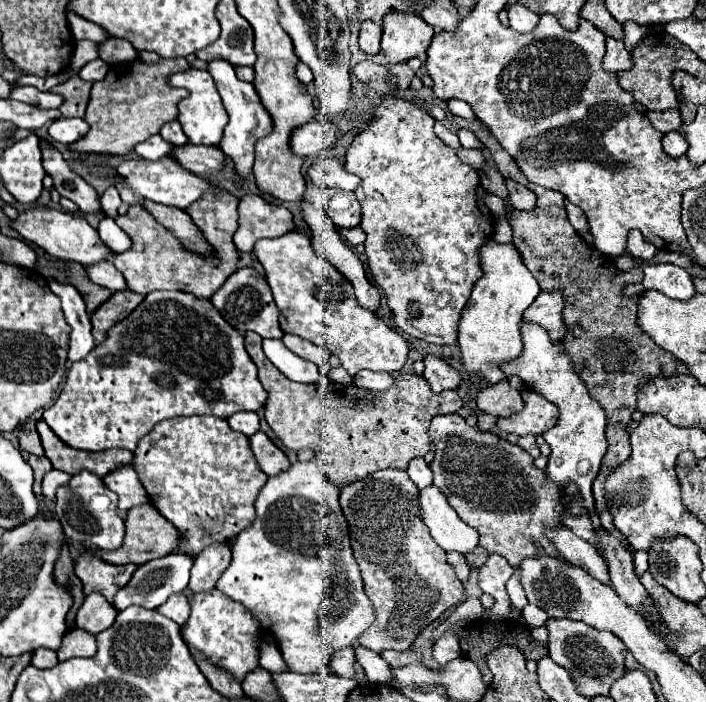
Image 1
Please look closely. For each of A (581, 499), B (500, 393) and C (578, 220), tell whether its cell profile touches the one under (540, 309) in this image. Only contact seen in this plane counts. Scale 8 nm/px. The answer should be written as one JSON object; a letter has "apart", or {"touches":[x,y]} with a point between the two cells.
{"A":{"touches":[539,326]},"B":"apart","C":"apart"}

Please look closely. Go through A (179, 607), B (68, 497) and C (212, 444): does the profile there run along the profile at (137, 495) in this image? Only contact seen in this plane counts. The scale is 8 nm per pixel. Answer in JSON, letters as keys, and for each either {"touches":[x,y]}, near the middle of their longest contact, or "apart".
{"A":"apart","B":{"touches":[115,494]},"C":{"touches":[140,482]}}

